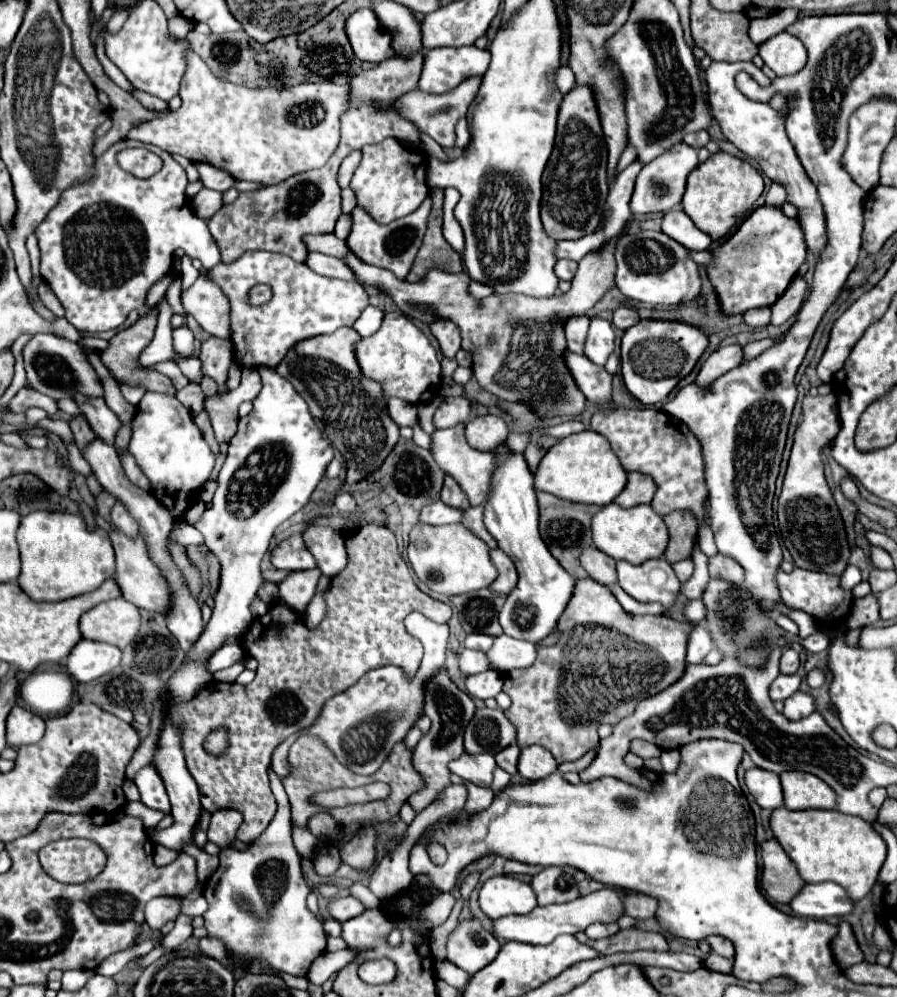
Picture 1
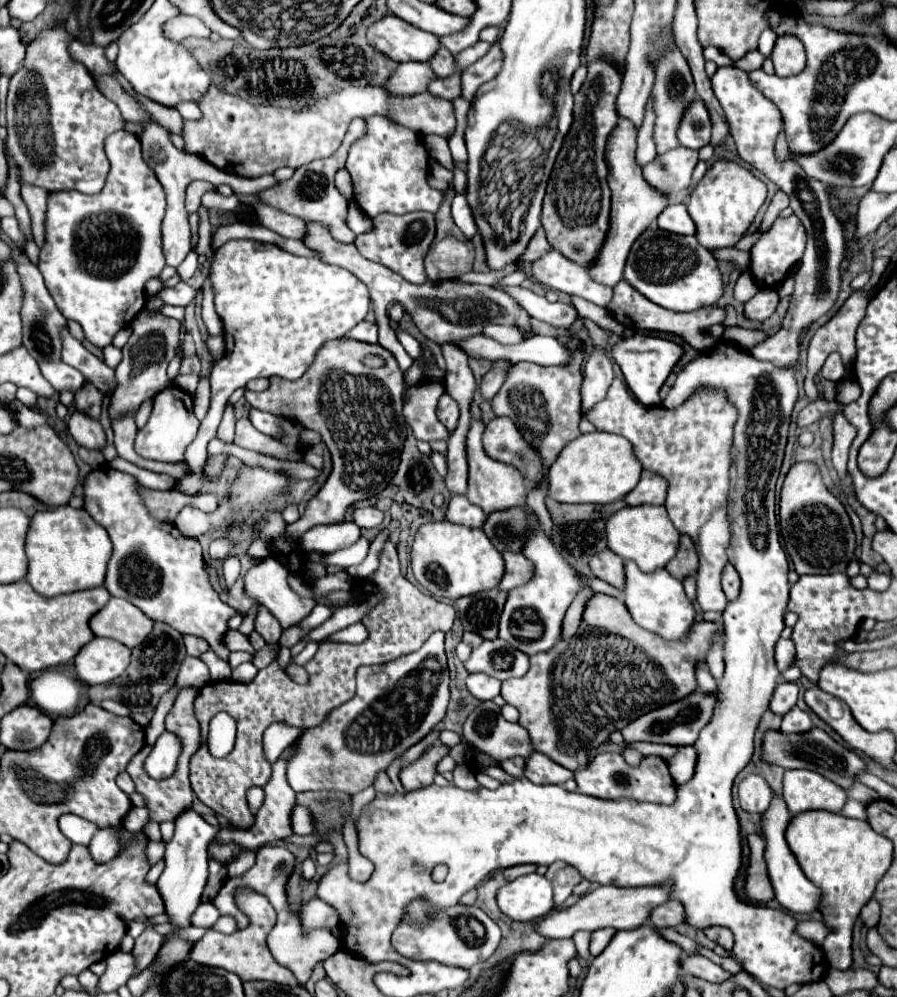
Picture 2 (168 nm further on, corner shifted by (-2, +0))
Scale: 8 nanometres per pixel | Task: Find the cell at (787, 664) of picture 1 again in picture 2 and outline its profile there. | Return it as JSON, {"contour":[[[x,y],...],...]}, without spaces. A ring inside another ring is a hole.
{"contour":[[[779,639],[777,647],[775,647],[777,669],[783,673],[787,667],[793,665],[793,659],[795,659],[795,645],[789,639]]]}

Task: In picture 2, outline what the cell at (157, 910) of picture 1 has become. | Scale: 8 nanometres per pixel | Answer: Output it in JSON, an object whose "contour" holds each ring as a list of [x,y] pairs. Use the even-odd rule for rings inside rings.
{"contour":[[[149,925],[149,927],[135,939],[135,947],[133,947],[131,953],[133,953],[135,959],[137,959],[137,973],[151,963],[151,959],[159,953],[161,943],[163,943],[163,935],[159,935],[159,933],[155,931],[155,925]]]}

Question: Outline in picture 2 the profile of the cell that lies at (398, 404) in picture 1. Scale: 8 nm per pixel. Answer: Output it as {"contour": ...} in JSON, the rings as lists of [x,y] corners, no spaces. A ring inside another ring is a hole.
{"contour":[[[427,381],[405,391],[403,415],[413,435],[423,441],[449,439],[450,432],[442,423],[437,423],[437,401],[445,393],[441,381]]]}

